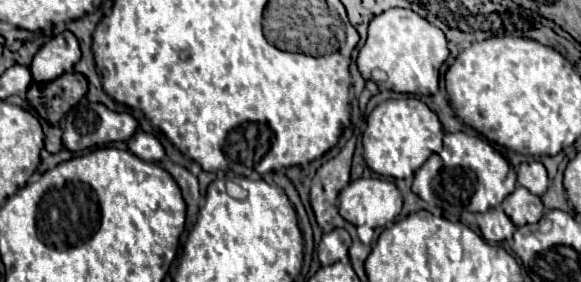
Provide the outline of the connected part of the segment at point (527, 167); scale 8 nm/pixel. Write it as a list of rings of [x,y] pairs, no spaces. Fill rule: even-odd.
[[[527,161],[519,165],[517,171],[517,183],[525,189],[529,189],[529,193],[541,197],[547,191],[549,179],[547,179],[547,171],[539,161]]]

